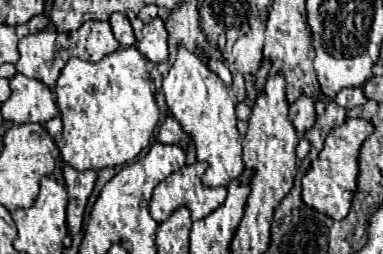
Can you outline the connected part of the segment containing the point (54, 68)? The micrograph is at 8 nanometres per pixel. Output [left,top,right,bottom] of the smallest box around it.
[16,21,120,89]

